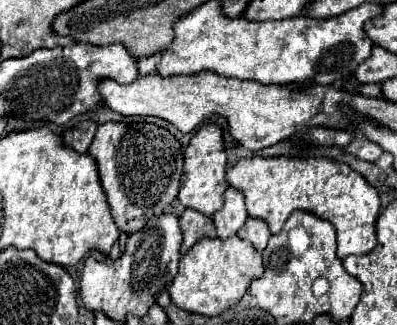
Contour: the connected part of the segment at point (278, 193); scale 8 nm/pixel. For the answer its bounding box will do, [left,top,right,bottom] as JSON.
[227,158,381,260]

